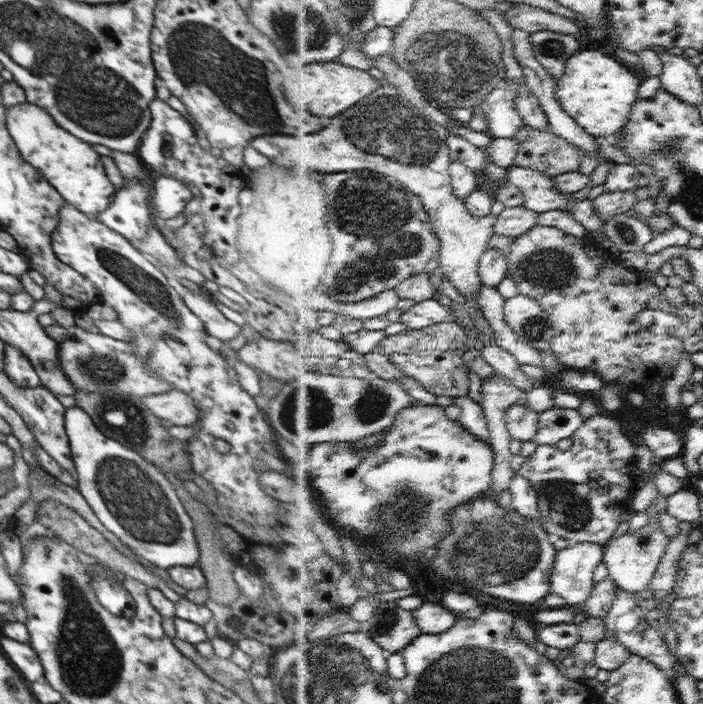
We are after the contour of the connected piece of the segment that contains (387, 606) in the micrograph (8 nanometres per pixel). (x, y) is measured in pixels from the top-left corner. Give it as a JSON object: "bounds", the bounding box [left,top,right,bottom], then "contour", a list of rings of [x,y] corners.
{"bounds":[368,601,425,653],"contour":[[[396,601],[377,604],[368,628],[387,653],[403,653],[425,633],[415,612],[401,608]]]}

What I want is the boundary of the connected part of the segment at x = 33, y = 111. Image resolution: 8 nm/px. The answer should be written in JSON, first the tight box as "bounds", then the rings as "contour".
{"bounds":[6,101,117,217],"contour":[[[28,101],[6,109],[7,130],[20,154],[44,175],[66,203],[90,217],[104,212],[111,205],[117,188],[107,177],[101,156],[90,143],[60,128],[47,110]]]}

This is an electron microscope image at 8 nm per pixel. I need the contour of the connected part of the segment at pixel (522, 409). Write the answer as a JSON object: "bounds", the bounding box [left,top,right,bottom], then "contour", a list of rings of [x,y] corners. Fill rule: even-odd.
{"bounds":[506,404,541,441],"contour":[[[515,404],[507,414],[506,427],[514,439],[534,441],[541,429],[541,412],[528,405]]]}

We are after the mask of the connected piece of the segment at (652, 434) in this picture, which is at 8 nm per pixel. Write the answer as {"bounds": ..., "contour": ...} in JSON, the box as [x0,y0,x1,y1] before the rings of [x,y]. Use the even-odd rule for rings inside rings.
{"bounds":[645,426,685,462],"contour":[[[649,426],[645,430],[645,439],[654,452],[656,462],[676,458],[685,452],[685,437],[671,429]]]}

